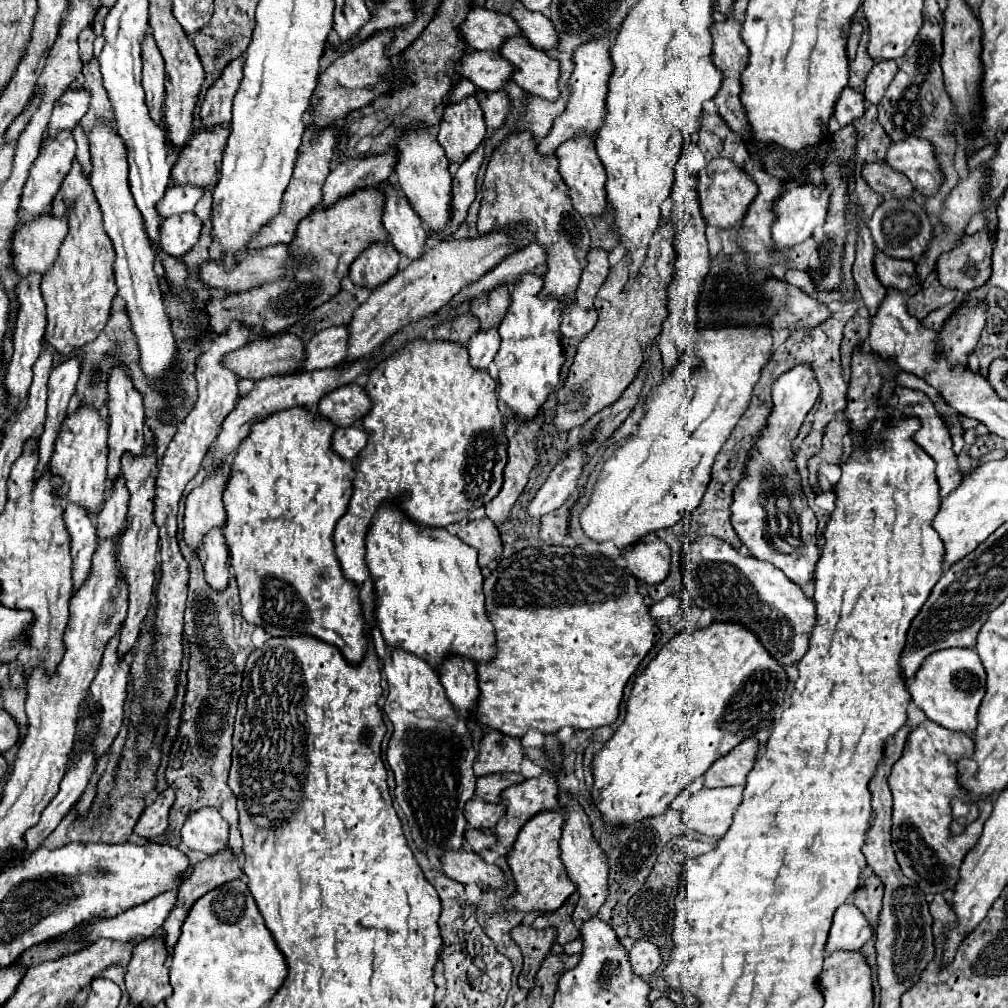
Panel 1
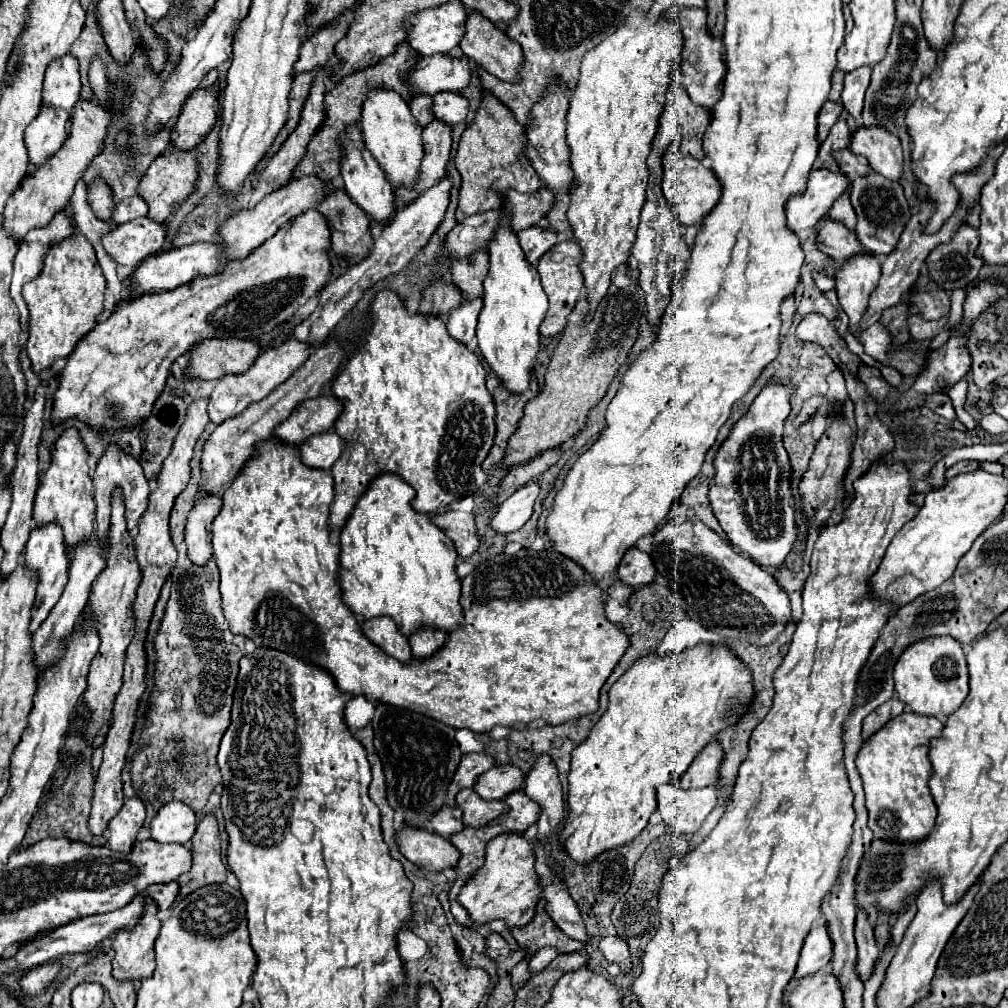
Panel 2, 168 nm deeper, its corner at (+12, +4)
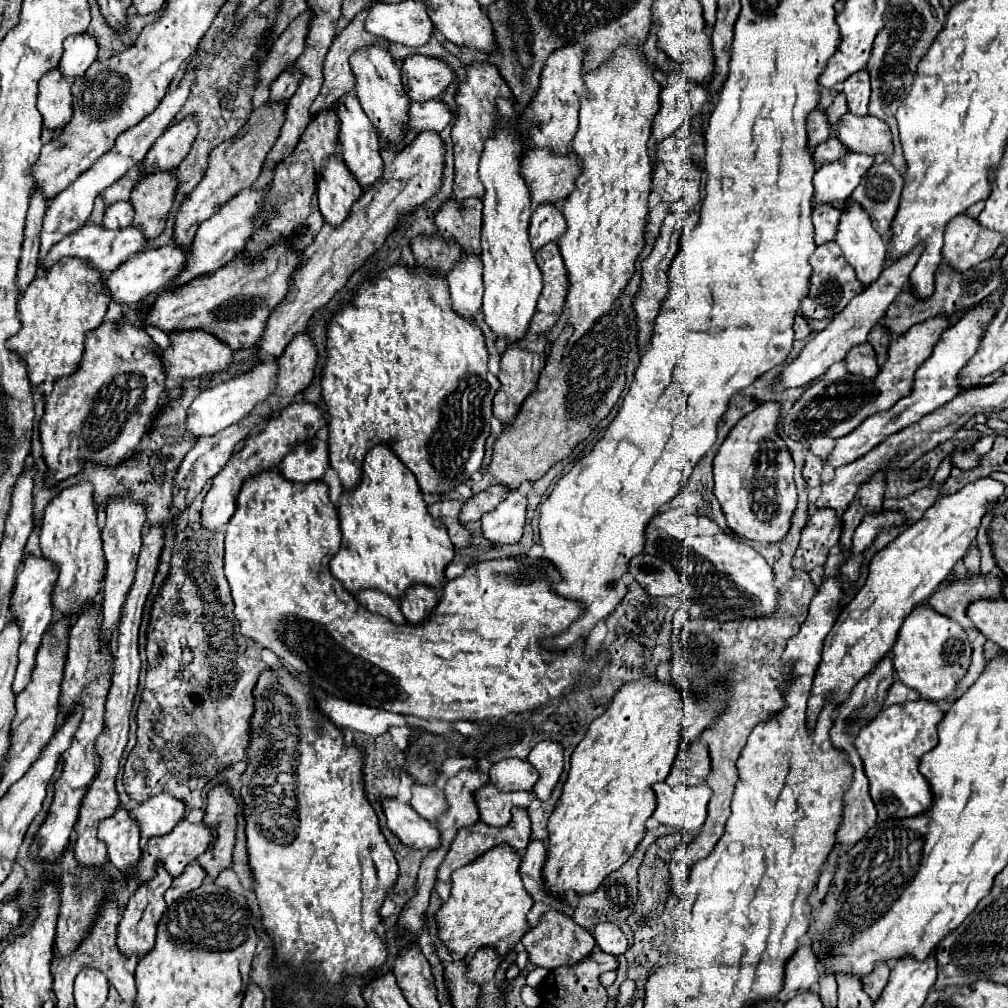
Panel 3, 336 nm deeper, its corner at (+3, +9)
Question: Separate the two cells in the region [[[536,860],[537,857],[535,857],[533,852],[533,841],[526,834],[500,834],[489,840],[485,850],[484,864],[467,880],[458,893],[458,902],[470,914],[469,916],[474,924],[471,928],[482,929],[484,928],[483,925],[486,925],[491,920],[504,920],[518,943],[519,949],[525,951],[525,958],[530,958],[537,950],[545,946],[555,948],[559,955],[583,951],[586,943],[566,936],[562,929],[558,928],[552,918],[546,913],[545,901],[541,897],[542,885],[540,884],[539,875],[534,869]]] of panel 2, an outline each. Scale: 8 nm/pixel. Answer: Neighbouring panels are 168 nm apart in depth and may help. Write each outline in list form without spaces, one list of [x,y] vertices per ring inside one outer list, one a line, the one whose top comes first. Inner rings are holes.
[[[500,834],[489,840],[484,864],[458,893],[458,902],[470,914],[474,924],[472,929],[482,929],[491,920],[504,920],[510,930],[522,928],[532,921],[536,906],[542,899],[542,885],[534,869],[536,860],[533,841],[526,834]]]
[[[544,899],[539,900],[532,921],[522,928],[512,929],[511,932],[519,949],[525,951],[525,958],[530,958],[545,946],[555,948],[561,955],[583,951],[586,945],[584,942],[569,938],[554,924],[552,918],[546,913]]]

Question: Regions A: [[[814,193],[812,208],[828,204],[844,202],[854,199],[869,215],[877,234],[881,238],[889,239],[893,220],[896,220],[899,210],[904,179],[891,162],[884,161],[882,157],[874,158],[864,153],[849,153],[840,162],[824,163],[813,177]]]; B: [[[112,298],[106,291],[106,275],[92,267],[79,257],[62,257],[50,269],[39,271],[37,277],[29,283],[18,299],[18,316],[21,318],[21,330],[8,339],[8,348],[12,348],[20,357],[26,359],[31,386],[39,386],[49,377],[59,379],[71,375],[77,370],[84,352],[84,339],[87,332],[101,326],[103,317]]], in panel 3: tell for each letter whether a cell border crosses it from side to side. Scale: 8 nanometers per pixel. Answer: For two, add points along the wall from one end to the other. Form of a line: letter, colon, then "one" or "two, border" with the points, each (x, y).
A: two, border (877, 158), (862, 175), (860, 181), (850, 194), (850, 198)
B: one

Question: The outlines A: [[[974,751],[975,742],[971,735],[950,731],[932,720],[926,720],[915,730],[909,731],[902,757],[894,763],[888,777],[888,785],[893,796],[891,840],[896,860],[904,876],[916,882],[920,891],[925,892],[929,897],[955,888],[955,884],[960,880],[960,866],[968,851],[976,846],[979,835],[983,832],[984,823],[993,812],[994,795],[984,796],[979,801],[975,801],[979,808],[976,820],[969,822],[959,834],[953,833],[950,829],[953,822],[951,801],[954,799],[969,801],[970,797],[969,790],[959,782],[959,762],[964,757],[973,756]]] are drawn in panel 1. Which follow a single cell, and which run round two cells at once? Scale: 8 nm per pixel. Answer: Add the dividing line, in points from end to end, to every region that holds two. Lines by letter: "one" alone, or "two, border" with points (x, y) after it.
A: one

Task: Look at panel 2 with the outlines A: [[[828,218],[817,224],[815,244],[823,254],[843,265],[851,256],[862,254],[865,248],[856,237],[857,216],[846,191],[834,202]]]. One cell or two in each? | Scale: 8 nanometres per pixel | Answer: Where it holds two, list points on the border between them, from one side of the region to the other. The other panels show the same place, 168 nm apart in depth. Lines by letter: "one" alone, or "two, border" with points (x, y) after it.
A: two, border (829, 217), (837, 219), (845, 227), (854, 229)

